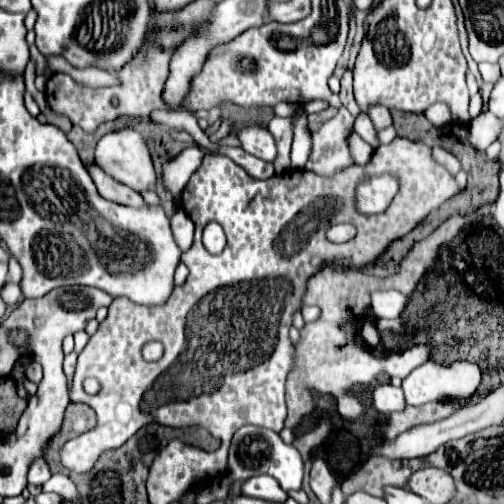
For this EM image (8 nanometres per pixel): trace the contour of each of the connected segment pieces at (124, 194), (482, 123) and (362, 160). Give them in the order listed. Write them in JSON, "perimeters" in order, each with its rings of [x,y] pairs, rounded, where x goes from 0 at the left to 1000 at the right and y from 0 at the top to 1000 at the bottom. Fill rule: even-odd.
{"perimeters":[[[[188,327],[177,335],[177,343],[181,343],[181,355],[192,367],[192,379],[200,391],[208,391],[224,403],[236,403],[236,407],[252,407],[252,411],[292,411],[288,395],[272,379],[260,379],[256,371],[216,355],[216,347],[208,347]]],[[[954,224],[954,228],[938,232],[935,244],[938,244],[938,252],[931,252],[931,264],[935,264],[935,280],[942,284],[946,296],[962,296],[966,288],[974,288],[978,280],[990,276],[994,244],[986,232],[978,232],[970,224]]],[[[700,268],[700,315],[708,315],[708,327],[728,327],[740,308],[740,292],[724,284],[712,268]]]]}

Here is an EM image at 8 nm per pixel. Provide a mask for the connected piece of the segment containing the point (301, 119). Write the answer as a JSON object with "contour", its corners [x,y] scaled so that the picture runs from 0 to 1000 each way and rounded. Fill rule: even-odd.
{"contour":[[[601,212],[589,216],[585,228],[589,228],[589,240],[585,240],[585,272],[581,272],[581,296],[577,296],[577,335],[597,339],[617,300],[617,264],[609,256],[609,232],[601,228]]]}

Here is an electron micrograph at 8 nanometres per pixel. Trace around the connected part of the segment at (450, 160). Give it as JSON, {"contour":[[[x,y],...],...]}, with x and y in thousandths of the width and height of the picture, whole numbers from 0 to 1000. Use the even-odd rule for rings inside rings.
{"contour":[[[859,292],[859,312],[879,323],[883,331],[891,331],[891,339],[899,339],[899,347],[915,337],[915,323],[895,300],[879,296],[879,292]]]}

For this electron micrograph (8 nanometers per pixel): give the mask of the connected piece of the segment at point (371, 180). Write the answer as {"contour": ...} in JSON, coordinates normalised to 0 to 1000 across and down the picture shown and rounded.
{"contour":[[[776,343],[732,347],[704,375],[704,415],[720,427],[760,423],[792,379],[792,355]]]}

